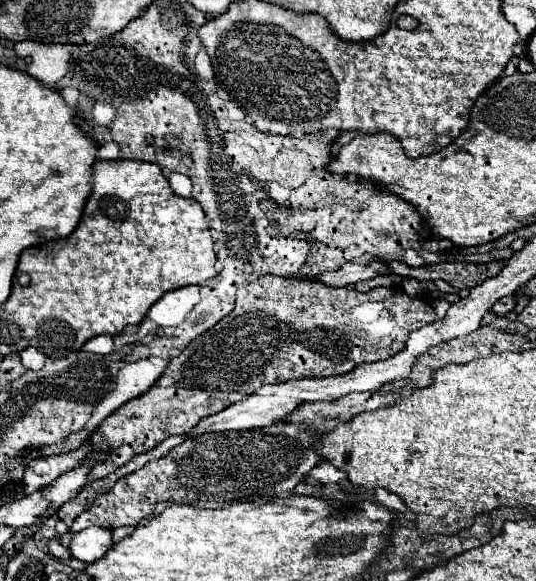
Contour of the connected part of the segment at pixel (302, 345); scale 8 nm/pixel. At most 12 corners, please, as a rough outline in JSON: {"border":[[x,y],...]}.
{"border":[[273,274],[89,444],[105,478],[265,384],[387,360],[435,312]]}

